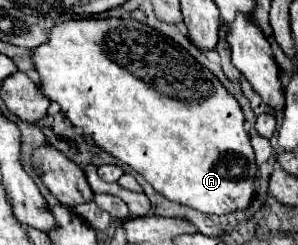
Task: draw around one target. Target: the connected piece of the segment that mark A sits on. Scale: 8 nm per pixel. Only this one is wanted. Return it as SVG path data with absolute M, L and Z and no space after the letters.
M108 17L108 19L70 19L64 23L58 23L50 29L48 41L32 51L32 63L40 75L38 87L40 87L42 95L48 97L50 101L58 103L64 117L70 119L74 127L80 127L86 135L90 135L102 151L110 153L120 163L130 165L166 199L194 207L202 213L216 213L216 215L236 211L236 209L246 209L250 205L252 195L258 187L258 181L256 181L258 167L254 161L254 149L250 147L250 137L244 131L242 109L240 109L238 101L222 87L222 83L206 67L196 63L196 59L182 45L174 43L172 39L160 35L156 29L144 25L142 21L136 21L136 19L114 19L114 17Z

